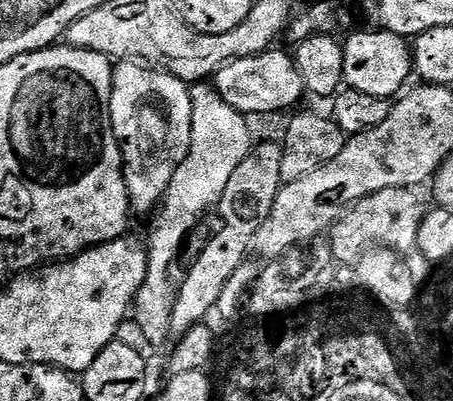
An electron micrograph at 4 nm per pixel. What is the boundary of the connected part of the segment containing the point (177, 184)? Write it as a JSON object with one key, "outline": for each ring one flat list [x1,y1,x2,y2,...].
{"outline":[[193,84,190,92,192,95,192,146,186,155,186,159,180,164,174,179,170,183,170,187,164,193,162,208,155,214,155,217,157,217,156,222,152,225,152,234,146,237,148,274,134,302,136,325,140,328,141,335,152,345,160,345,167,337,170,337,172,304,176,302,178,289,174,281,172,285,172,281,168,276,172,273,172,264,175,263,176,256,179,255,180,248,184,245,184,240,191,235,192,228,199,223,200,216,207,209,215,210,219,206,222,191,226,191,226,183,230,183,230,175,234,175,234,171,238,171,242,159,246,159,246,155,252,152,254,148,252,133,248,130,249,118,234,107,230,107,230,103,226,103,226,99,222,99,222,95,218,95,211,84]]}

